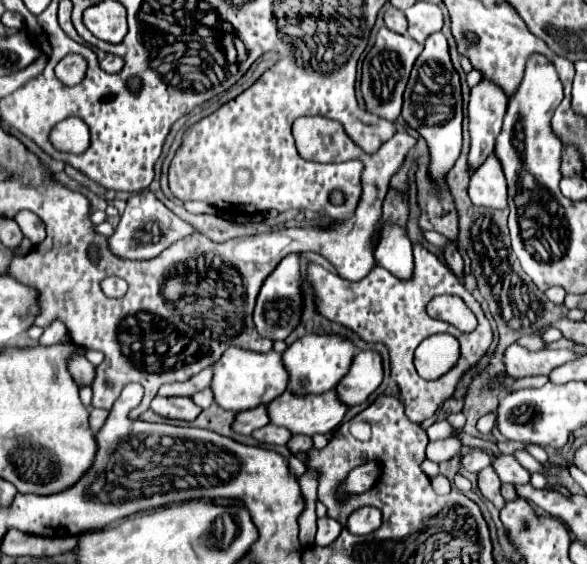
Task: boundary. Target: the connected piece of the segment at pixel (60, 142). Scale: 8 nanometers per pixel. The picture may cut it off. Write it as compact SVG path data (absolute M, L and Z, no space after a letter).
M72 116L56 124L50 140L64 152L84 152L84 148L88 148L88 126L80 118Z

